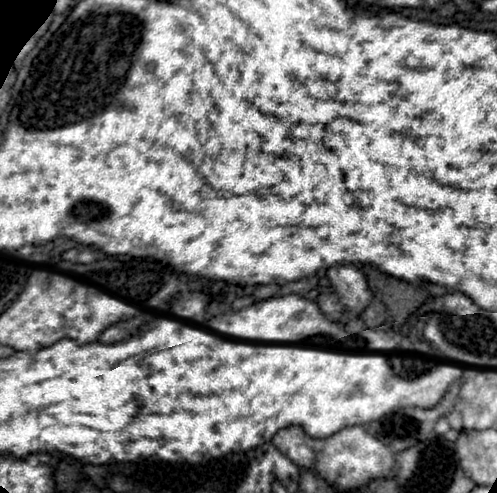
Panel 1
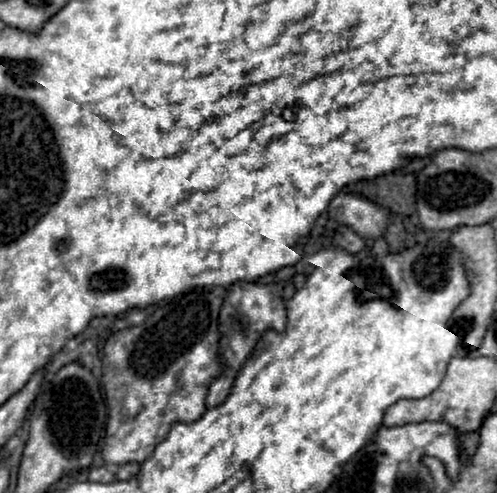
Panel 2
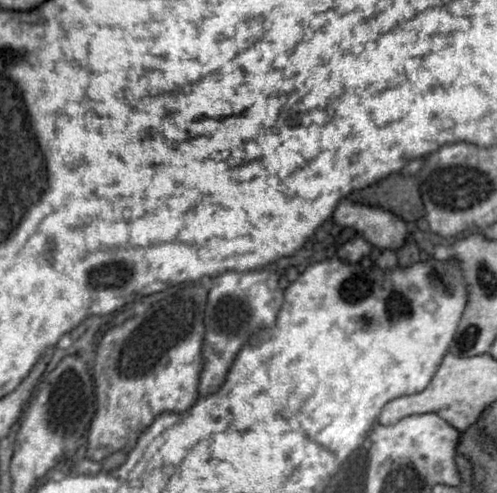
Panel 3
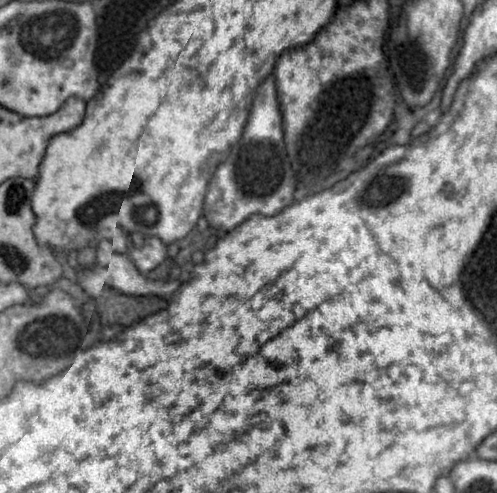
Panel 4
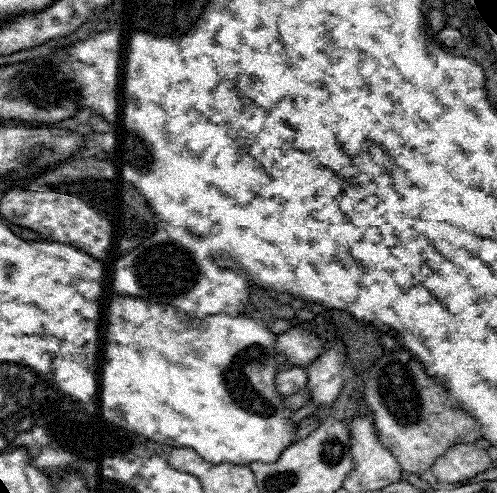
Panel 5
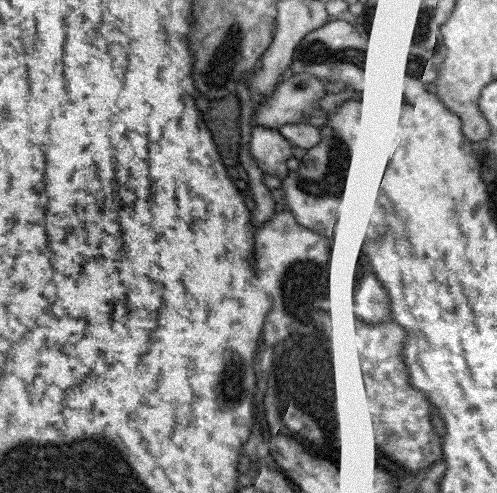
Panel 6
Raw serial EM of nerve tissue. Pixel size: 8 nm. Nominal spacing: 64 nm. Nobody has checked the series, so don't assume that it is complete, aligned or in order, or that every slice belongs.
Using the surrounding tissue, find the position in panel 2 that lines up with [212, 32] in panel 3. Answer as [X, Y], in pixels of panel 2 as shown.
[213, 18]

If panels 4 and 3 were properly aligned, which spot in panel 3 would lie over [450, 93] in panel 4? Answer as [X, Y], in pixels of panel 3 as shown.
[41, 362]

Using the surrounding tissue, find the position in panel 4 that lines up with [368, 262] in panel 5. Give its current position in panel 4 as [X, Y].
[203, 339]

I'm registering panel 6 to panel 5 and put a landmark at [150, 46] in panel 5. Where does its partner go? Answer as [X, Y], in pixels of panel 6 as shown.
[137, 448]

